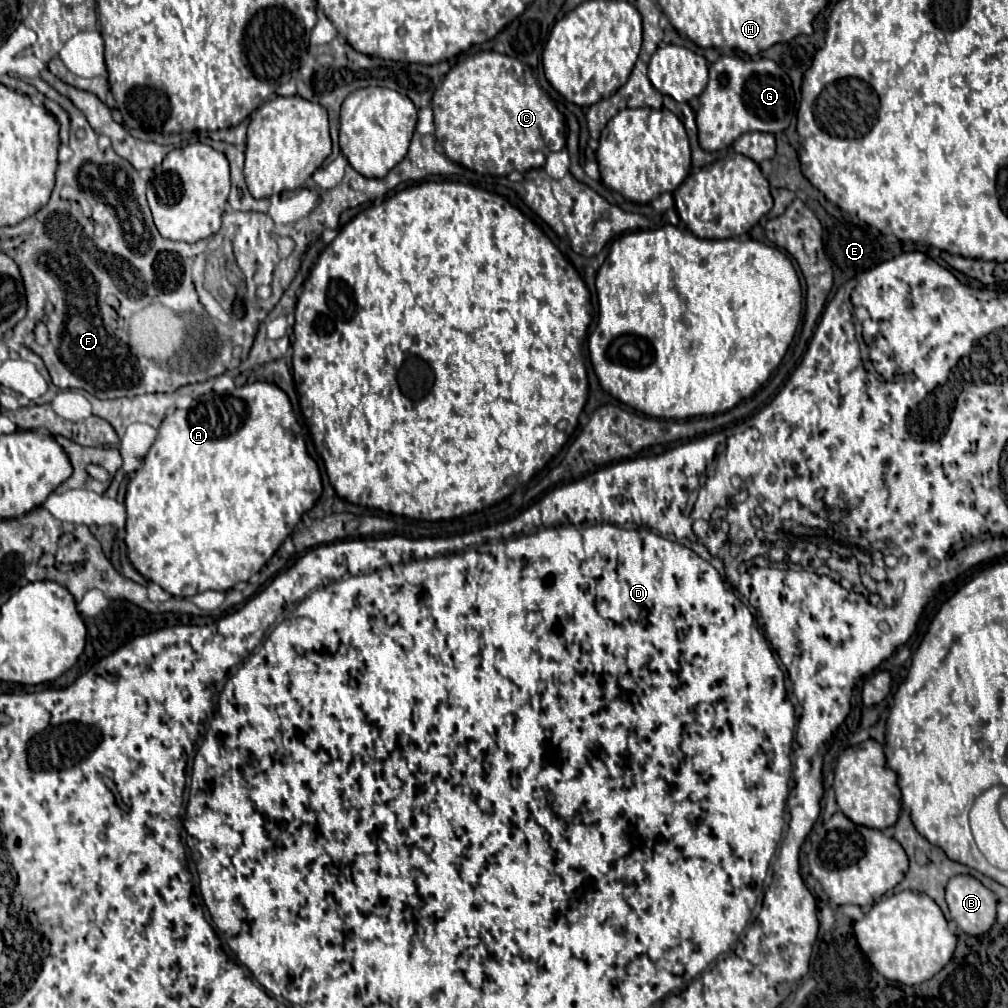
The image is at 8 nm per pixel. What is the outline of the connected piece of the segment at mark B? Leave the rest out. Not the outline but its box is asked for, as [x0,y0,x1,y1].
[946,876,996,936]

